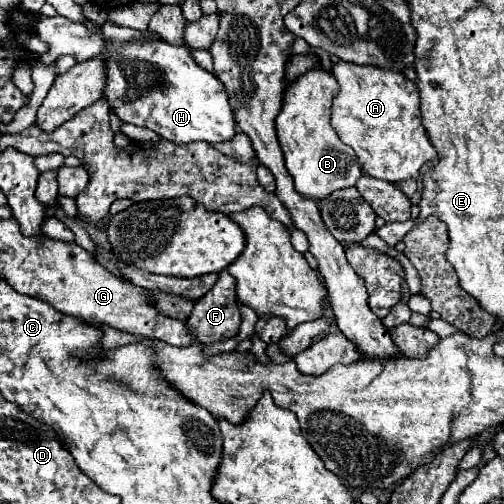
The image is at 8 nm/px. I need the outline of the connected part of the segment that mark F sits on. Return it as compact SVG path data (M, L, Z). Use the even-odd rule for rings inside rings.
M228 270L218 272L214 288L204 294L204 298L196 300L186 328L204 346L238 334L240 312L236 304L236 282Z

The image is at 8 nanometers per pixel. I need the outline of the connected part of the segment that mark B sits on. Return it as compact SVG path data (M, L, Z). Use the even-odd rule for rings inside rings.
M308 70L296 82L286 86L284 104L276 118L276 130L284 152L286 170L294 178L296 190L312 200L324 200L336 190L350 188L362 176L362 168L356 162L354 150L340 142L330 124L332 100L336 94L338 84L330 72Z

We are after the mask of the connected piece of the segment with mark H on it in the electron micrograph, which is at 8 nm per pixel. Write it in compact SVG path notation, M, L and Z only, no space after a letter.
M134 38L108 54L102 94L122 122L144 126L176 144L198 140L216 144L236 134L236 120L224 84L200 68L186 46L174 46L160 38L150 42Z

